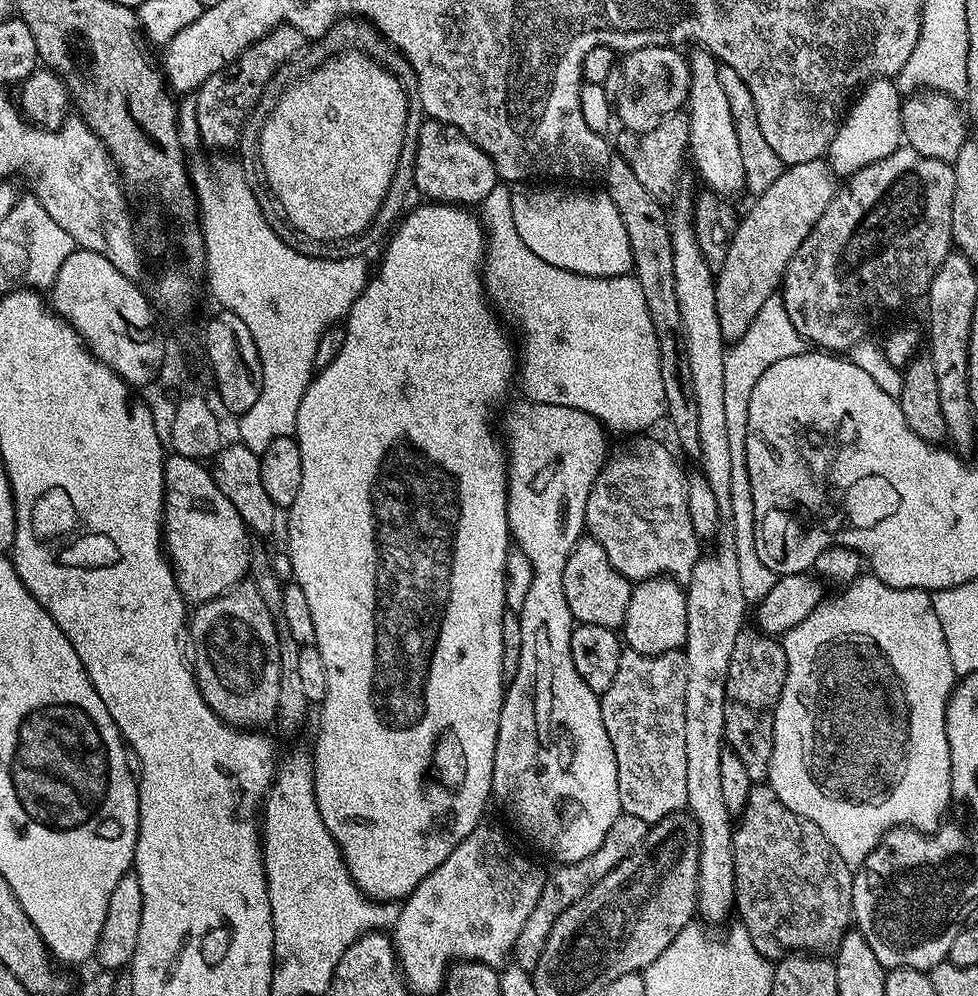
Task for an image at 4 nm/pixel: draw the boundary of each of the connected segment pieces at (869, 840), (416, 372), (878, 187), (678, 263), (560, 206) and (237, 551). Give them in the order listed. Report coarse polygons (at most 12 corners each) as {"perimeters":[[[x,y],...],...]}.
{"perimeters":[[[923,588],[784,633],[767,783],[859,866],[953,799]],[[405,215],[294,433],[318,810],[367,899],[485,819],[514,344]],[[952,164],[847,177],[788,263],[794,330],[844,354],[953,251]],[[693,193],[670,204],[674,286],[698,401],[699,459],[730,506],[726,345]],[[511,189],[518,238],[583,276],[633,271],[603,191]],[[199,460],[164,461],[162,547],[192,606],[249,575],[249,530]]]}

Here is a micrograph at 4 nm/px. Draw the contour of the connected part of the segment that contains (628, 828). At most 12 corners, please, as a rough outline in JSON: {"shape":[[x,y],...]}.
{"shape":[[621,812],[602,846],[547,873],[511,959],[530,974],[554,930],[598,881],[644,843],[649,827]]}

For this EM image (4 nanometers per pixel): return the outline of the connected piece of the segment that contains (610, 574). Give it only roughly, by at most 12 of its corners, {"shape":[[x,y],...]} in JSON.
{"shape":[[581,538],[562,570],[577,625],[623,629],[633,587]]}

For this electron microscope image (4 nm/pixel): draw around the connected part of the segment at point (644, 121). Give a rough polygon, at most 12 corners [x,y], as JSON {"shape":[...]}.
{"shape":[[672,46],[622,60],[614,116],[635,134],[685,107],[690,70]]}

